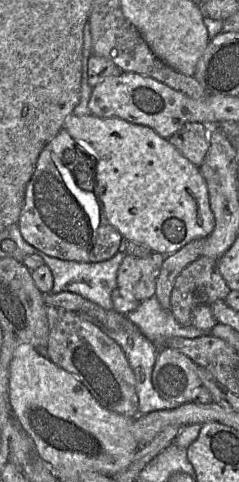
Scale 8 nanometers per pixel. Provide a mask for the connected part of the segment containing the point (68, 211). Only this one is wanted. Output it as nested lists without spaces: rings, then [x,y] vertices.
[[[65,129],[44,147],[26,186],[18,227],[27,243],[50,257],[80,263],[101,262],[118,252],[122,235],[107,220],[102,203],[93,193],[92,179],[87,191],[82,191],[77,188],[68,166],[59,171],[52,160],[53,153],[66,159],[76,151],[88,154],[85,146],[77,146]]]

